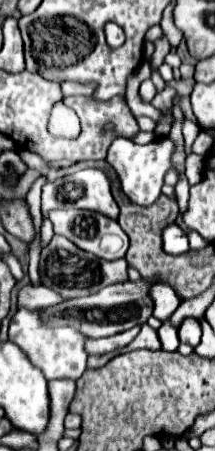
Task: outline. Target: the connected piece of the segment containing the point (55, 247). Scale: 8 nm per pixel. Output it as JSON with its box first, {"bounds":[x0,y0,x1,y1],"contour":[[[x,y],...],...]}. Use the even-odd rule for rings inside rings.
{"bounds":[40,235,128,299],"contour":[[[54,235],[52,241],[44,247],[44,259],[40,263],[40,275],[42,275],[42,285],[56,289],[60,295],[70,299],[70,297],[92,295],[92,293],[98,293],[100,289],[108,287],[108,285],[128,281],[128,263],[126,263],[126,259],[116,259],[116,261],[98,259],[92,253],[86,253],[80,247],[76,247],[66,237]],[[52,261],[54,261],[54,267],[48,267],[48,265],[52,265]]]}

